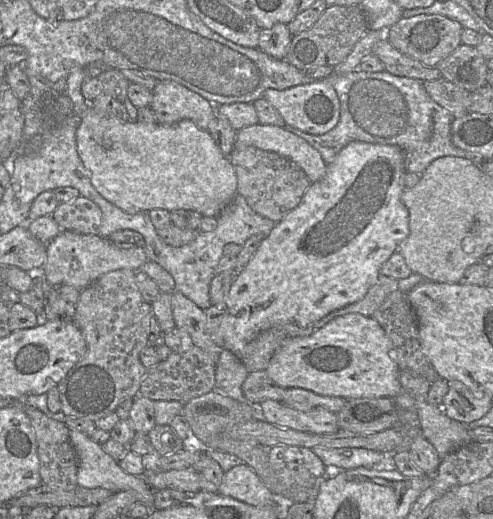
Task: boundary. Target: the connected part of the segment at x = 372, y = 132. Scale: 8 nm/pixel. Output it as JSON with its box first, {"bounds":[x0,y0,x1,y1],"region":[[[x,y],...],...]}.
{"bounds":[283,70,472,175],"region":[[[356,70],[344,75],[321,79],[329,81],[340,101],[338,124],[322,135],[313,135],[292,128],[283,128],[304,139],[321,154],[328,165],[347,144],[361,141],[372,144],[397,145],[405,153],[406,171],[421,175],[431,162],[442,157],[472,157],[455,146],[451,135],[451,124],[455,117],[431,99],[424,88],[424,82],[400,77],[389,72],[369,73]]]}

